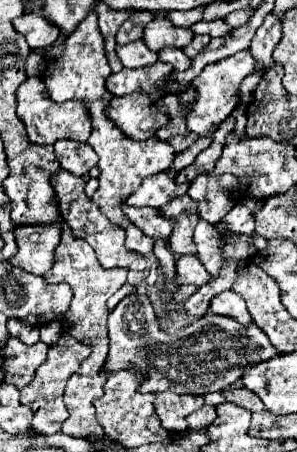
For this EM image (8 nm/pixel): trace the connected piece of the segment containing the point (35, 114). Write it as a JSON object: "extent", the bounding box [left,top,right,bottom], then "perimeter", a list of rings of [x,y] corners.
{"extent":[17,77,91,145],"perimeter":[[[29,77],[17,91],[17,115],[25,123],[27,137],[31,143],[37,145],[53,145],[59,139],[73,139],[85,143],[91,135],[91,115],[89,109],[85,107],[83,101],[65,101],[65,103],[55,103],[47,95],[47,87],[43,79],[39,77]]]}

